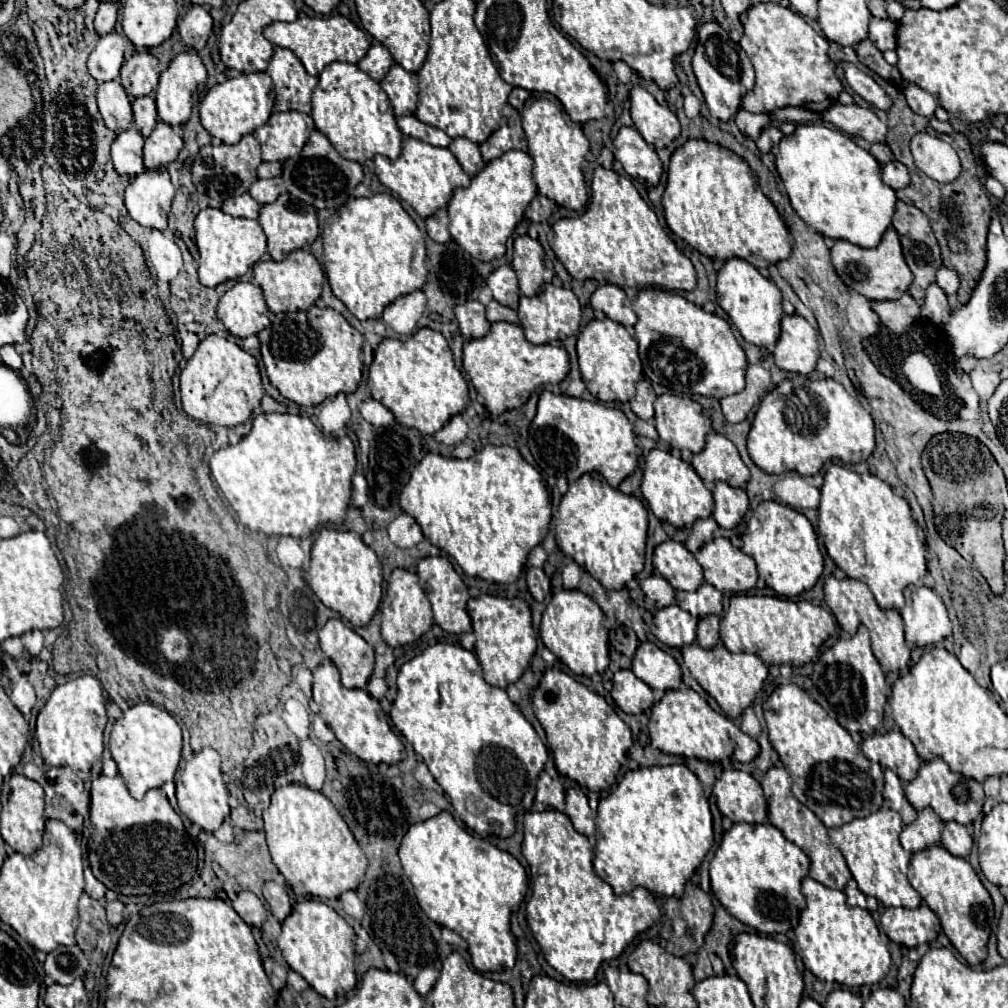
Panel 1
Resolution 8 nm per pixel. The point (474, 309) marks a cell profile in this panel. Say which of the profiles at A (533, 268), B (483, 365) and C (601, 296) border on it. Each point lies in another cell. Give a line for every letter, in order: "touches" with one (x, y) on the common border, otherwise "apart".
A: apart
B: touches (480, 336)
C: apart

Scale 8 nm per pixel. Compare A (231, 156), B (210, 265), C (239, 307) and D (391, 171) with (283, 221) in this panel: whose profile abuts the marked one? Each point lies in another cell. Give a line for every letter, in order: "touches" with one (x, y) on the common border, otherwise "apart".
A: apart
B: touches (264, 233)
C: apart
D: apart

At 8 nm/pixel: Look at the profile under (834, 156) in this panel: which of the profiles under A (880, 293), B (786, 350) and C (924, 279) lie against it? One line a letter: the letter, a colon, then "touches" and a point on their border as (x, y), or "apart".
A: touches (864, 246)
B: apart
C: touches (893, 213)

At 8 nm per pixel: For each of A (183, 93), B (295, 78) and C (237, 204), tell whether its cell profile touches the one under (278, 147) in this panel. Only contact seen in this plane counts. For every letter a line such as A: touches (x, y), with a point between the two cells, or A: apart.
A: apart
B: touches (292, 110)
C: apart

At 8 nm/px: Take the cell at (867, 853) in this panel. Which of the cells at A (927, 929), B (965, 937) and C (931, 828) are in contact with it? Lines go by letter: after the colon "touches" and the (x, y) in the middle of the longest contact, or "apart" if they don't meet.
A: touches (903, 906)
B: touches (909, 881)
C: touches (901, 843)

